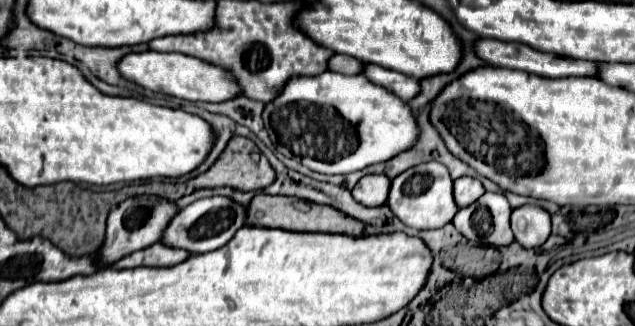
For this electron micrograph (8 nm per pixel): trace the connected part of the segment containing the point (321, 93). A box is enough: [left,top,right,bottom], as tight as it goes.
[264,71,418,175]

